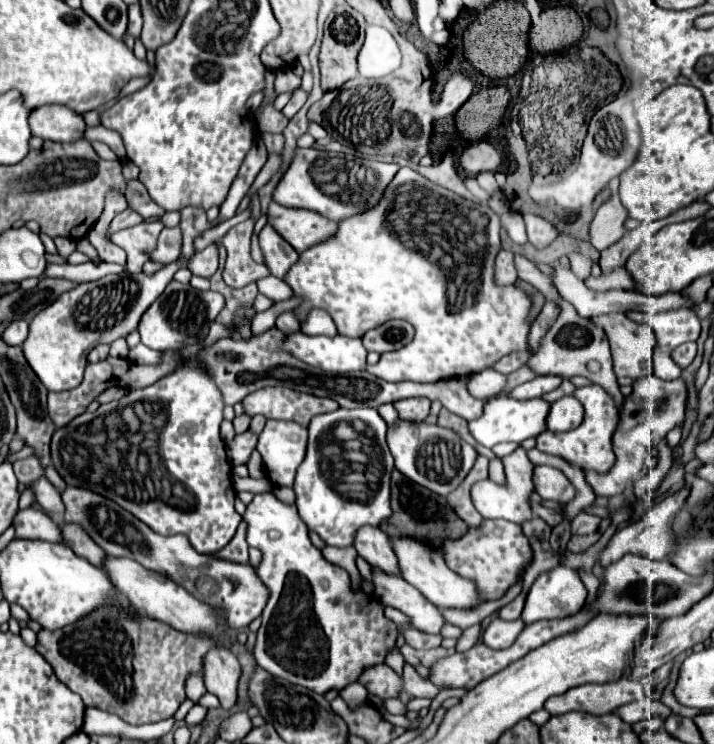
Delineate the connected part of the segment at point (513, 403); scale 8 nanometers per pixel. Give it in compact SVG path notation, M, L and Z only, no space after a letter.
M498 395L484 403L484 415L480 419L470 421L468 427L470 427L472 437L484 447L494 447L504 441L514 441L520 445L524 439L538 437L542 431L546 431L548 411L550 411L550 403L540 397L520 401L520 399L514 399L508 395Z

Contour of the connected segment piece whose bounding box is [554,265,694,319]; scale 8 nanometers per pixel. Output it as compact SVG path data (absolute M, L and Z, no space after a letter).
M554 265L556 269L556 277L554 277L554 285L558 289L558 293L574 305L574 309L578 311L580 317L596 317L596 315L602 315L602 313L626 313L630 309L638 309L638 311L644 311L644 313L660 313L660 311L666 311L666 309L678 309L682 305L686 307L694 307L686 297L682 297L682 293L666 293L666 297L646 297L646 293L638 293L638 291L608 291L608 293L598 293L598 291L592 291L588 289L570 269L562 269L558 265Z

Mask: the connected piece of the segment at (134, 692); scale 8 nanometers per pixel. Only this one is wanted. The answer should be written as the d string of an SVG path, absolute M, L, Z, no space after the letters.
M106 605L62 629L40 629L36 651L52 665L60 681L82 697L86 707L114 713L130 725L144 725L178 711L186 699L186 675L202 671L202 657L212 645L214 641L204 633L202 637L182 633L130 609Z

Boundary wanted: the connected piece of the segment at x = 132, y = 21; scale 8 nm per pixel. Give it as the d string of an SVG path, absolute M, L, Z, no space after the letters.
M130 5L128 9L128 29L126 35L130 37L138 37L142 29L142 15L140 15L140 5Z

